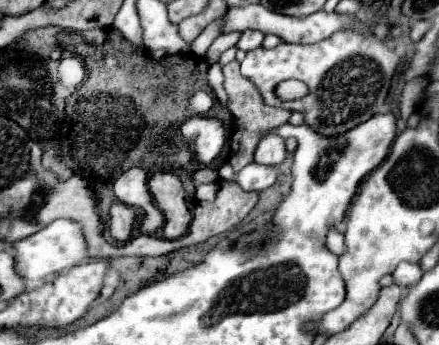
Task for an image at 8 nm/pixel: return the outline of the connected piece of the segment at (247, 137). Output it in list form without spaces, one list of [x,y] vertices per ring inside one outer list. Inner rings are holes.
[[[232,61],[232,63],[226,65],[224,77],[226,77],[224,87],[226,87],[226,93],[228,93],[228,109],[230,109],[230,113],[236,117],[236,119],[234,119],[234,125],[236,125],[236,127],[234,127],[234,133],[232,133],[230,137],[231,151],[228,157],[228,163],[233,167],[235,173],[238,173],[253,161],[254,151],[256,151],[258,141],[260,141],[270,129],[288,123],[288,119],[290,119],[292,113],[286,111],[286,109],[276,109],[276,107],[266,105],[264,99],[262,99],[262,95],[260,95],[260,91],[258,91],[258,87],[256,87],[250,79],[242,77],[238,61]]]

